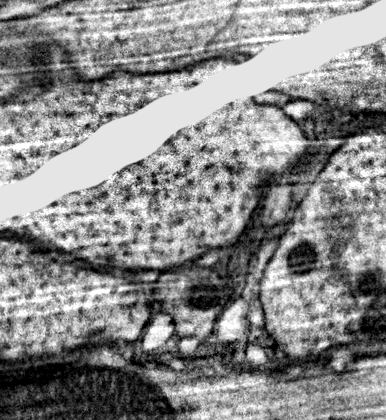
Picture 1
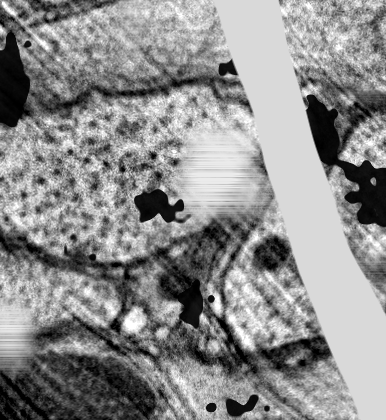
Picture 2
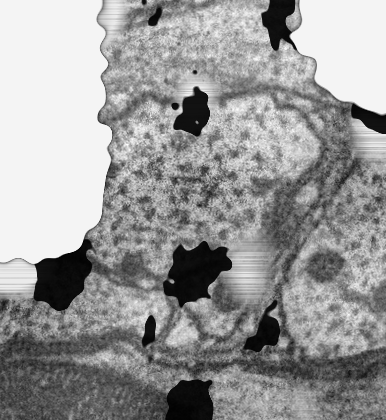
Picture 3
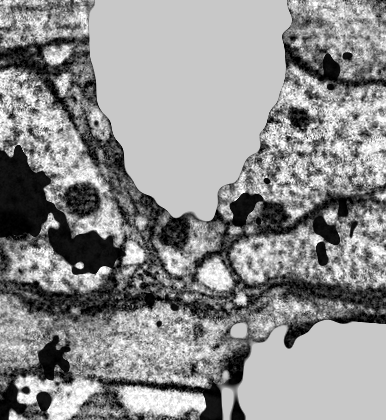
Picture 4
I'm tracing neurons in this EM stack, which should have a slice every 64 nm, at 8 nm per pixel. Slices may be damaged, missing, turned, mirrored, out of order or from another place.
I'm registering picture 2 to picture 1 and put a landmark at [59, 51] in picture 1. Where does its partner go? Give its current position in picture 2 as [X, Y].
[34, 73]

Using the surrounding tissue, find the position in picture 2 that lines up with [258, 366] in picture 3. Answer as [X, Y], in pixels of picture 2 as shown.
[202, 353]

